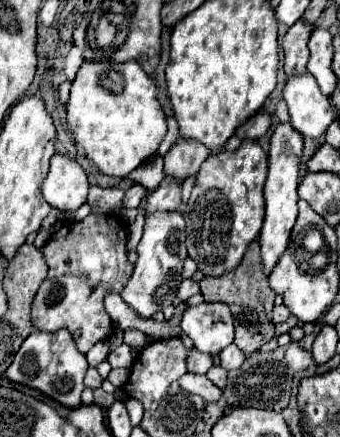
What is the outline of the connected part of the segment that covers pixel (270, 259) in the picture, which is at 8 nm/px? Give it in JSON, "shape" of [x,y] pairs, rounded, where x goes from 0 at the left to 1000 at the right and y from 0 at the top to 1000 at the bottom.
{"shape":[[[821,279],[803,297],[803,311],[791,320],[791,394],[779,412],[779,508],[768,522],[768,586],[774,586],[774,618],[779,627],[797,622],[797,613],[815,604],[821,586],[838,577],[856,522],[874,499],[874,426],[879,426],[879,375],[891,357],[891,316],[879,302],[862,297],[850,279]]]}

